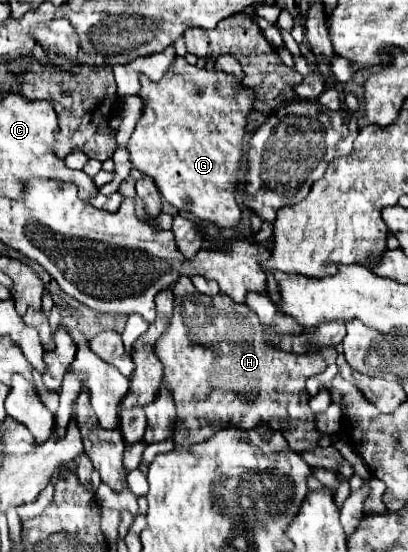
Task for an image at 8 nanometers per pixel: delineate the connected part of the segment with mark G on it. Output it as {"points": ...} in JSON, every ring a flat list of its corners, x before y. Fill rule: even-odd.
{"points":[[178,57,158,83,152,83,146,77,140,77,140,83,142,89,138,91,138,95,146,99,146,105,128,141,132,165,140,173,152,177,158,183,162,197,176,209,190,213,196,221,214,223,218,231,236,229,242,219,242,207,236,201,236,179,242,161,242,143,248,135,246,121,256,101,254,91,238,83,232,75,198,69,190,65,184,57]]}

